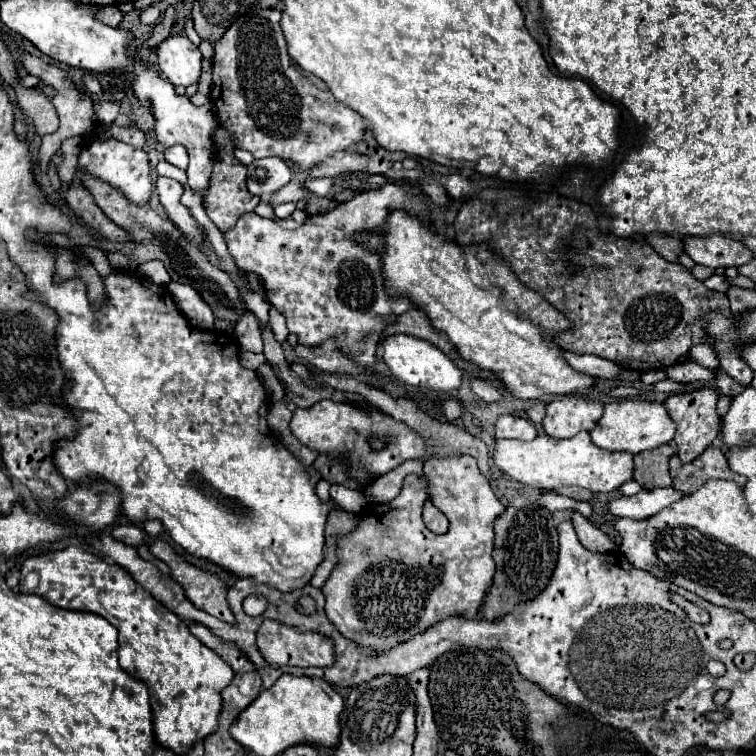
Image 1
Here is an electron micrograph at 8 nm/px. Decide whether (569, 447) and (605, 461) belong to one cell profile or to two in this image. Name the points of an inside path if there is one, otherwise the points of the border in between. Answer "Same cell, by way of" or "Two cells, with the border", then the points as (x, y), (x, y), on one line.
Same cell, by way of (570, 446), (589, 449)

